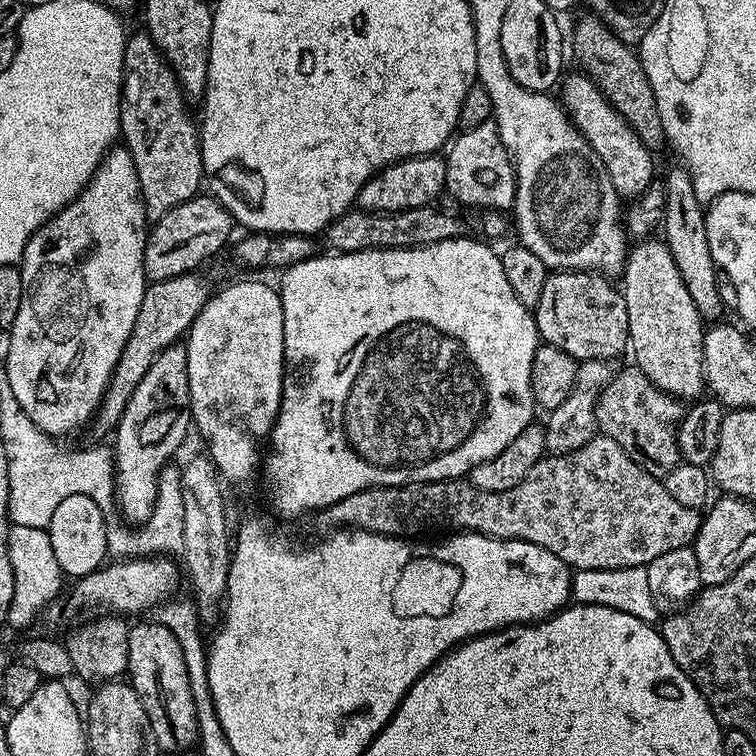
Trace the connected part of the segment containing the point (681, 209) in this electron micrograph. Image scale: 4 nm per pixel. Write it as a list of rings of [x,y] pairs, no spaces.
[[[677,166],[664,176],[664,211],[662,213],[662,239],[667,244],[670,254],[674,254],[674,266],[678,266],[678,274],[682,274],[682,282],[686,282],[686,290],[690,290],[690,298],[694,298],[694,306],[698,306],[705,321],[716,322],[726,312],[718,294],[716,281],[717,266],[710,254],[710,242],[706,240],[705,205],[698,202],[694,194],[694,182],[687,168]]]

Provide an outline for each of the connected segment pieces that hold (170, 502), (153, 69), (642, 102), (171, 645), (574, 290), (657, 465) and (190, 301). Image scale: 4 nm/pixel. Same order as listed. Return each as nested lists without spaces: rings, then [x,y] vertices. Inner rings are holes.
[[[169,466],[161,470],[158,482],[158,498],[152,516],[145,524],[129,526],[119,515],[107,517],[108,521],[108,556],[117,561],[150,556],[176,558],[184,551],[182,546],[182,486],[180,468]]]
[[[139,31],[133,36],[131,33],[124,46],[120,136],[134,158],[148,219],[155,222],[174,210],[174,206],[192,199],[201,191],[205,179],[204,163],[198,124],[188,113],[189,101],[180,89],[178,78],[152,37],[147,31]]]
[[[585,14],[573,26],[572,32],[570,28],[570,48],[571,51],[572,48],[576,51],[576,56],[580,59],[581,66],[584,67],[581,68],[583,75],[595,82],[602,95],[610,102],[610,106],[614,106],[614,110],[618,110],[618,114],[622,114],[622,118],[626,118],[626,122],[632,127],[634,134],[638,134],[638,138],[642,138],[644,145],[653,150],[665,147],[666,141],[662,130],[662,118],[658,112],[658,102],[654,98],[650,78],[646,78],[646,70],[642,66],[637,49],[633,45],[619,40],[607,24],[603,24],[598,17],[591,14]]]
[[[156,618],[144,620],[141,624],[133,623],[129,627],[127,675],[142,706],[146,706],[146,718],[150,718],[150,726],[161,753],[168,754],[175,748],[195,749],[199,738],[199,722],[195,717],[194,699],[190,694],[182,648],[174,634]]]
[[[559,270],[553,271],[549,275],[546,286],[542,288],[542,298],[538,302],[538,306],[534,310],[536,318],[536,328],[540,331],[540,339],[543,343],[550,346],[558,346],[558,350],[566,350],[566,354],[570,354],[577,362],[581,360],[606,360],[609,362],[615,361],[615,356],[620,356],[629,347],[628,342],[628,315],[626,314],[626,302],[624,301],[623,291],[619,287],[616,288],[611,284],[607,275],[590,272],[587,270],[573,270],[571,272],[561,272]]]
[[[629,366],[613,375],[611,383],[604,388],[598,402],[596,403],[596,427],[605,436],[609,436],[640,468],[645,468],[649,474],[657,478],[663,478],[681,463],[680,451],[678,450],[678,438],[676,431],[680,426],[680,419],[684,417],[685,405],[677,400],[675,396],[666,394],[661,388],[656,388],[650,378],[641,368]]]
[[[200,274],[158,280],[145,287],[142,310],[138,310],[138,319],[134,321],[134,330],[130,330],[130,338],[122,350],[122,358],[110,378],[108,390],[104,394],[104,401],[100,404],[100,411],[94,417],[95,427],[98,426],[102,431],[108,433],[115,429],[126,410],[126,402],[130,398],[130,394],[134,394],[138,382],[142,382],[146,370],[150,370],[150,366],[154,366],[154,362],[158,358],[158,354],[162,354],[162,350],[177,343],[187,333],[194,318],[198,318],[209,295],[210,287],[208,288],[207,282],[200,277]]]

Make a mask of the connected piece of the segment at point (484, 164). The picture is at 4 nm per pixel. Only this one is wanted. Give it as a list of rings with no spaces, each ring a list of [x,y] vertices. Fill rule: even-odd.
[[[495,123],[474,126],[474,130],[469,132],[461,131],[451,141],[444,165],[444,187],[447,195],[452,195],[458,203],[469,204],[475,210],[508,210],[515,205],[516,166],[512,163],[512,157],[509,156]]]

